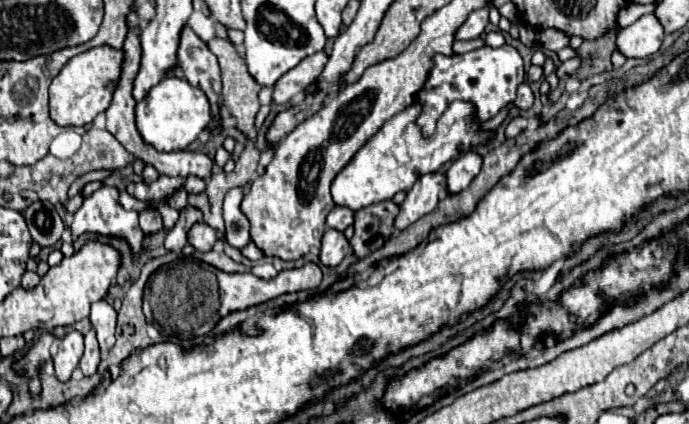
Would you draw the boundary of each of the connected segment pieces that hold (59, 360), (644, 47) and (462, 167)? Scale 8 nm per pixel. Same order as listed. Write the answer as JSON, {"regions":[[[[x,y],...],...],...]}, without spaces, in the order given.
{"regions":[[[[69,330],[67,336],[61,338],[59,348],[53,356],[55,374],[61,382],[67,382],[71,378],[71,372],[77,368],[81,356],[83,356],[83,336],[77,330]]],[[[651,12],[643,14],[631,26],[619,30],[617,48],[627,58],[647,58],[659,50],[663,38],[663,24],[659,24],[659,18],[655,16],[655,12]]],[[[467,152],[461,158],[453,162],[453,166],[447,170],[447,186],[451,194],[461,192],[463,188],[469,186],[469,182],[479,174],[483,164],[481,154],[477,152]]]]}

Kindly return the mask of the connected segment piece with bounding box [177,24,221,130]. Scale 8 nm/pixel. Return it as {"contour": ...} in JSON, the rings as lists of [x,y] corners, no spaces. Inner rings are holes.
{"contour":[[[189,24],[183,26],[183,32],[179,36],[179,50],[177,50],[179,66],[185,74],[185,78],[201,88],[205,96],[211,102],[211,112],[215,114],[209,130],[213,130],[219,124],[219,96],[221,96],[221,74],[217,56],[207,48],[207,44],[189,28]]]}

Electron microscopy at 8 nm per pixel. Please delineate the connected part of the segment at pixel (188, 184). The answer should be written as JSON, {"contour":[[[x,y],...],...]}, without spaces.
{"contour":[[[189,176],[187,180],[185,180],[185,186],[183,186],[189,194],[199,194],[199,192],[203,192],[205,190],[205,180],[203,178],[199,178],[199,176]]]}

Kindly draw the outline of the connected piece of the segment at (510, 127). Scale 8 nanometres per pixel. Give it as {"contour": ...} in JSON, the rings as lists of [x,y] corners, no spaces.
{"contour":[[[517,116],[517,118],[513,118],[513,120],[507,124],[505,136],[507,136],[507,138],[513,138],[513,136],[517,136],[519,132],[523,132],[525,128],[527,128],[527,120],[525,120],[523,116]]]}

